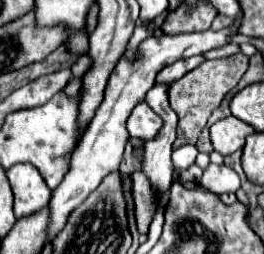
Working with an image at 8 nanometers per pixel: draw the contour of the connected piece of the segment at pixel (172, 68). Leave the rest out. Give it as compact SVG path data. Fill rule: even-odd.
M195 55L195 57L183 59L183 61L175 61L173 65L167 65L167 67L163 67L163 69L157 73L155 83L161 83L161 85L171 85L173 81L181 79L185 73L189 73L191 69L195 69L201 61L203 61L203 57L201 57L201 55Z

